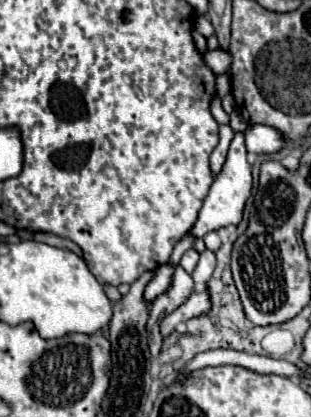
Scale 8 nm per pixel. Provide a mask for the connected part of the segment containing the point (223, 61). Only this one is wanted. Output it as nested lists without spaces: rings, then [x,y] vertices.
[[[214,49],[214,51],[210,51],[210,53],[204,53],[203,58],[208,67],[216,75],[230,71],[230,51],[224,51],[224,49]]]

